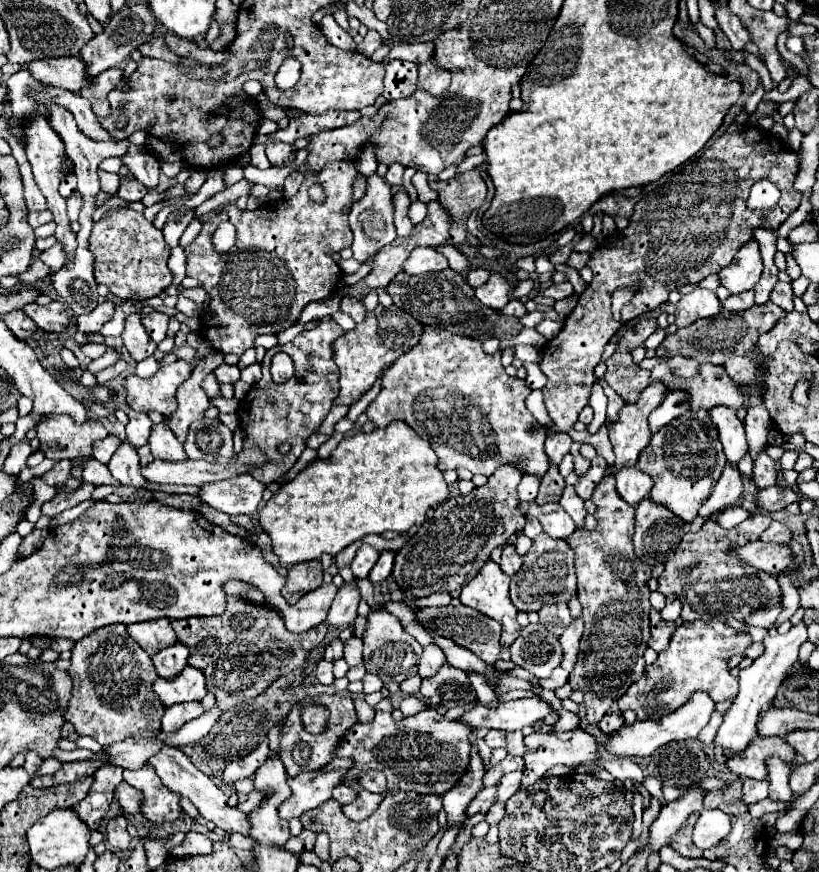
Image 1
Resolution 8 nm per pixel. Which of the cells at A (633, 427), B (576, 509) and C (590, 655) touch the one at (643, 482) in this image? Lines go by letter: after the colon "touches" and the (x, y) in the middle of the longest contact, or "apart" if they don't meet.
A: touches (625, 466)
B: apart
C: touches (619, 494)

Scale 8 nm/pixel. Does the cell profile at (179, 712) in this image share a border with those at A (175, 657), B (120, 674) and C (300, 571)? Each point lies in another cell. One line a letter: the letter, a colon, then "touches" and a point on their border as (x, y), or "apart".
A: apart
B: touches (161, 719)
C: apart

